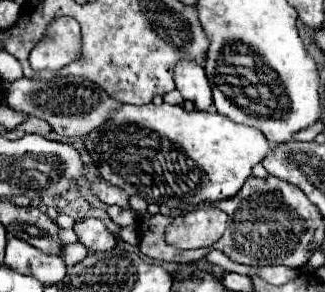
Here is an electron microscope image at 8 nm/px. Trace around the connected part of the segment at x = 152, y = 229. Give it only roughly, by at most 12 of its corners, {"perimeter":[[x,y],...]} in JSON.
{"perimeter":[[141,216],[139,250],[163,262],[195,262],[209,248],[181,250],[165,242],[169,216]]}

